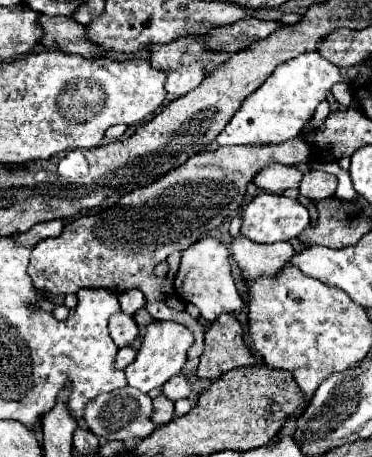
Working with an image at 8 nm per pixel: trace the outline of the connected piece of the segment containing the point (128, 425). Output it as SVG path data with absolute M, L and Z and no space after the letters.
M121 387L111 393L101 393L91 399L85 407L85 423L87 427L107 441L131 441L131 439L145 439L153 433L155 425L151 421L151 399L145 393L137 393L133 387Z

